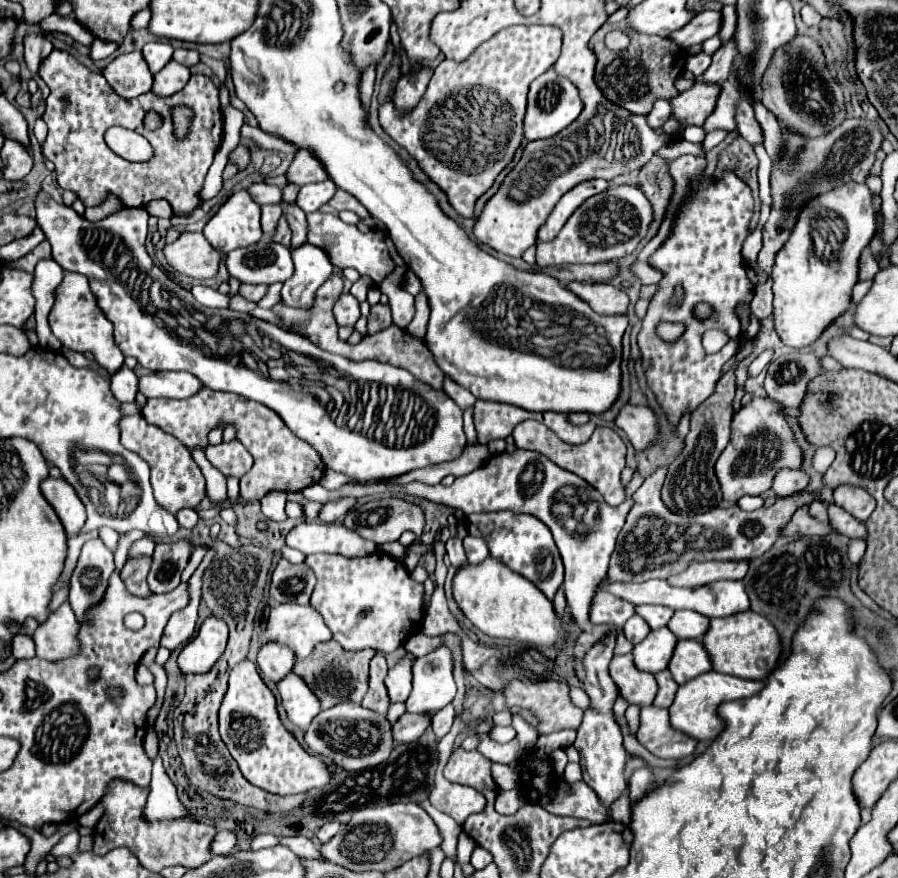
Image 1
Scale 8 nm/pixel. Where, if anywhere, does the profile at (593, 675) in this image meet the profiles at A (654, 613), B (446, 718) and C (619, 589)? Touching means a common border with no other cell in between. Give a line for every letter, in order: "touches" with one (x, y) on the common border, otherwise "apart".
A: apart
B: apart
C: apart

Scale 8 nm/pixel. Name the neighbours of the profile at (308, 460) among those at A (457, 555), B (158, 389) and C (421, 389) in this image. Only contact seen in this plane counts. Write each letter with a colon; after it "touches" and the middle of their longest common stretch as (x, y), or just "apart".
A: apart
B: touches (175, 398)
C: touches (275, 413)

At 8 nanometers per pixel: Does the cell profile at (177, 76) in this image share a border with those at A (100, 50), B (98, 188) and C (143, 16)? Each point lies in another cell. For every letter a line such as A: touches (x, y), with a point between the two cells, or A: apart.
A: apart
B: touches (172, 93)
C: apart

